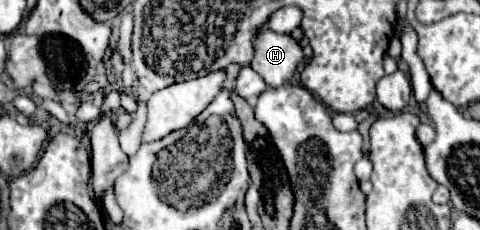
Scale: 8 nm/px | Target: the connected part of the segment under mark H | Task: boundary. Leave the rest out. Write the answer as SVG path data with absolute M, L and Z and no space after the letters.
M263 25L255 29L251 67L267 81L269 87L287 83L303 59L303 49L289 33L277 33Z

